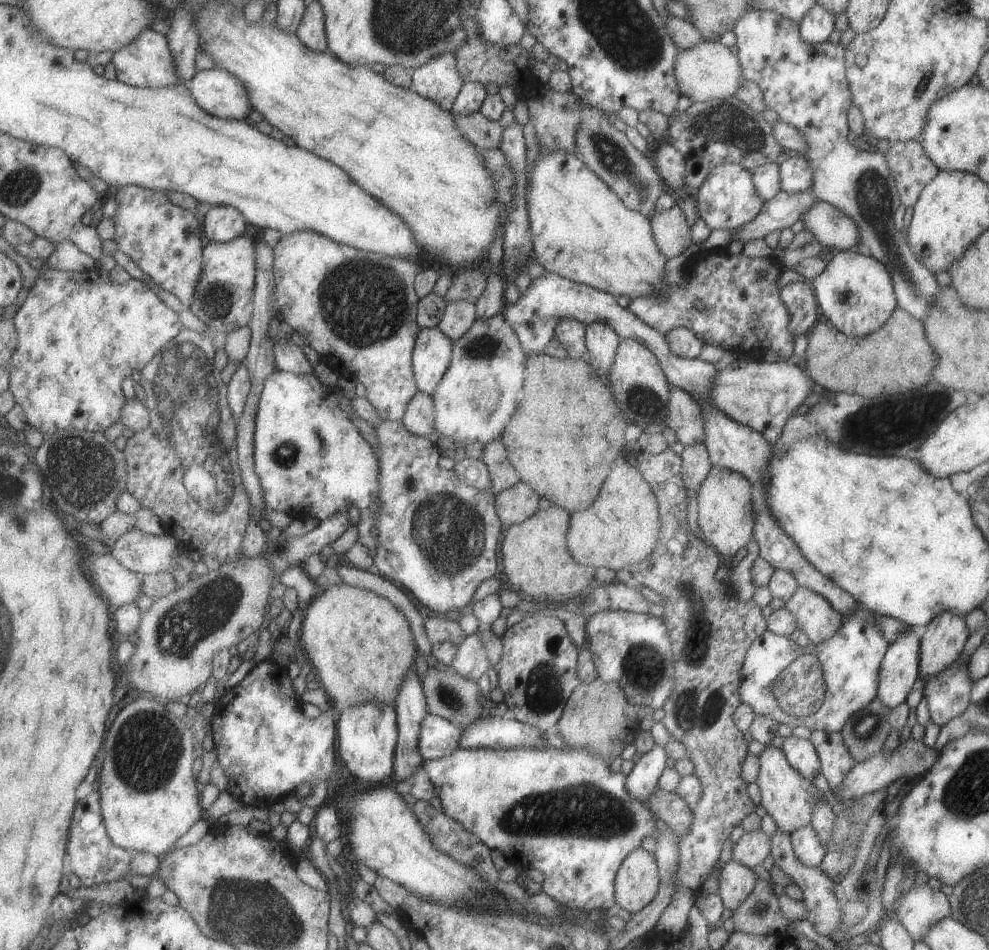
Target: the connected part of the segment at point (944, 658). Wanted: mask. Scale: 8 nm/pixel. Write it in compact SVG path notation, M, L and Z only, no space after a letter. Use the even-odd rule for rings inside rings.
M953 612L937 614L929 624L919 642L920 658L918 680L939 674L957 660L963 644L969 636L964 617Z

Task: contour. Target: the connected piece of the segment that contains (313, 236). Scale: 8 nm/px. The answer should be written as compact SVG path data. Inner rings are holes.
M301 230L293 234L282 235L279 242L274 247L274 266L276 274L276 300L280 307L280 316L290 325L293 330L299 332L320 356L321 361L340 375L358 381L366 390L366 397L375 405L383 421L403 421L408 412L409 404L413 397L419 392L416 374L413 366L413 357L417 337L422 331L422 327L417 322L417 313L420 305L420 295L416 290L416 278L419 274L415 268L415 262L403 260L403 258L387 258L379 254L369 254L367 250L359 250L353 246L339 244L333 238L313 232L313 230Z

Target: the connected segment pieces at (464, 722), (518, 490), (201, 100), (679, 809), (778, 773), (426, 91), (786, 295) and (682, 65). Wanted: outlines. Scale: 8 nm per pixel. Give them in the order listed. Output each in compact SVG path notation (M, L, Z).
M441 663L437 668L430 668L423 679L423 688L427 696L427 706L429 713L454 722L457 726L467 730L473 724L477 724L483 718L491 718L488 712L488 703L493 705L495 702L490 699L489 694L483 694L477 680L463 678L455 668Z
M525 481L519 482L497 495L496 508L505 528L531 518L540 509L542 498Z
M214 68L213 70L198 71L191 79L184 83L193 94L193 98L197 100L197 104L204 108L209 114L218 116L225 120L245 120L249 118L249 112L253 110L249 92L245 88L245 84L231 72L227 72L225 68Z
M657 787L653 790L653 794L647 798L646 806L655 818L659 818L677 835L681 836L681 834L689 832L689 824L693 820L691 807L674 792Z
M766 745L757 760L759 760L759 772L755 782L760 792L760 805L773 819L776 828L785 834L791 834L809 825L815 802L824 798L822 792L810 780L805 780L789 766L780 748Z
M445 52L431 58L427 64L414 69L412 77L413 90L425 98L435 100L449 111L452 111L465 83L457 68L456 53L453 52Z
M808 281L787 283L779 290L779 300L789 314L787 330L794 337L807 335L820 319L817 301Z
M703 41L689 50L679 50L673 70L679 93L693 103L733 97L735 90L741 88L739 84L745 82L737 56L729 52L729 48L721 42Z

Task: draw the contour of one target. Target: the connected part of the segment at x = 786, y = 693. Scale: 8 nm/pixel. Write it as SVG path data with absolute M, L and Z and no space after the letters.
M813 655L799 656L771 683L771 694L789 716L805 718L823 702L825 681L821 664Z

